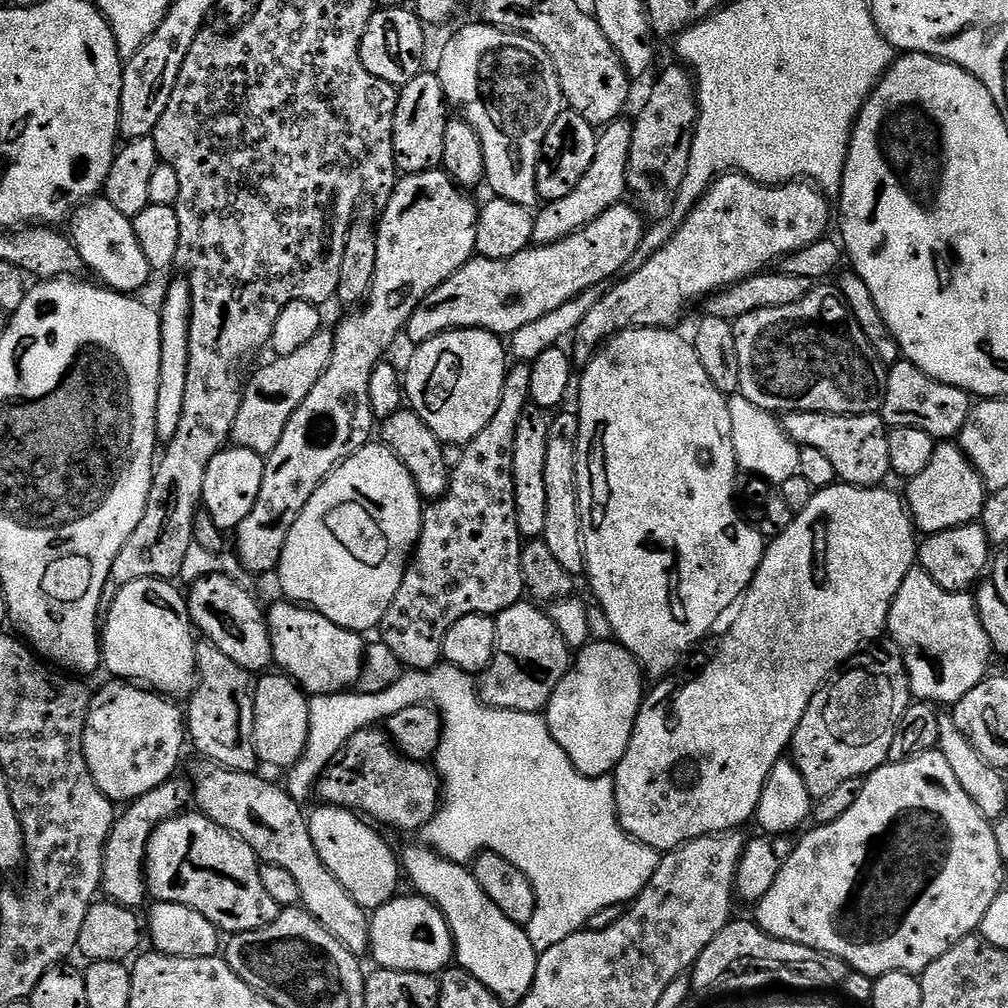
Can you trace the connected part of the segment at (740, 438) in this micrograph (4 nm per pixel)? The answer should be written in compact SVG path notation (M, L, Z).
M732 394L727 397L730 410L730 430L734 438L734 454L737 465L764 480L773 480L778 486L786 478L797 475L800 470L801 445L795 444L786 434L783 423L773 413L754 406L745 396Z

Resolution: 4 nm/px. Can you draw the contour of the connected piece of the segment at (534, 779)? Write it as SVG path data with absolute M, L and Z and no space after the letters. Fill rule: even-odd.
M441 662L435 668L428 668L424 672L405 671L398 678L398 682L394 682L394 686L390 686L390 690L382 690L382 694L366 694L359 690L349 690L347 692L335 692L333 696L312 696L310 703L312 706L310 753L305 753L296 765L287 769L286 772L286 776L288 776L286 791L298 802L313 799L316 784L320 781L320 776L326 770L326 766L335 758L336 752L342 750L342 746L346 746L346 742L350 742L350 738L354 738L354 734L358 734L358 730L387 722L394 714L398 714L398 710L406 710L406 706L427 704L439 712L440 718L444 722L444 733L434 757L434 767L442 781L443 803L437 810L435 818L422 830L423 835L428 835L427 847L434 849L438 855L445 856L447 860L465 866L471 865L482 852L493 852L506 858L506 862L514 862L514 866L518 866L530 878L530 882L534 886L536 909L534 910L534 918L526 927L530 942L536 948L537 953L550 950L550 946L558 946L558 942L566 942L566 938L570 938L574 933L581 931L590 922L590 918L594 914L598 914L598 910L606 910L606 906L614 906L615 904L627 905L635 900L650 882L650 878L654 878L654 874L658 870L661 853L656 852L650 846L638 843L633 836L628 835L628 832L620 824L620 816L616 813L615 779L611 775L584 776L581 774L570 762L570 758L562 750L562 746L558 746L558 742L550 734L547 719L543 715L535 712L515 712L509 708L492 708L489 704L485 704L484 699L480 696L477 681L471 672L463 672L452 664Z

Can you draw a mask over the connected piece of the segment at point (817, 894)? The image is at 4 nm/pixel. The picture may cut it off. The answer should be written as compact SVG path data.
M939 750L909 760L884 764L864 780L864 789L862 794L858 794L858 802L854 802L854 806L850 806L850 810L846 810L846 814L842 814L838 822L813 827L813 832L805 831L799 837L801 840L795 841L791 854L784 860L782 870L778 870L778 878L774 878L774 886L770 886L770 890L766 890L766 894L755 905L755 923L759 924L766 934L783 943L806 946L836 956L839 960L845 960L851 971L873 978L891 972L922 973L926 966L930 966L930 962L934 962L934 958L942 958L946 950L950 950L955 944L962 942L962 938L973 935L979 929L982 918L986 918L986 910L990 910L990 902L994 902L994 898L998 898L1002 890L1003 884L1000 883L1004 880L1006 862L998 854L998 842L994 842L992 825L993 821L985 818L982 810L978 810L978 806L970 802L970 794L962 790L958 778L954 778L954 770L950 770L950 762L946 762Z

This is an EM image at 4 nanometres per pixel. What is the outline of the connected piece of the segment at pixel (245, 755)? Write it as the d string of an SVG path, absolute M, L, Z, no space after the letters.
M207 642L196 645L196 691L186 704L186 732L196 743L199 755L223 768L256 772L258 757L254 742L256 698L253 677L238 662L226 658L218 646Z

